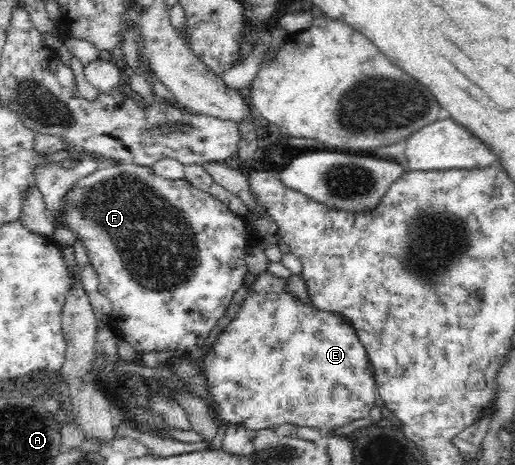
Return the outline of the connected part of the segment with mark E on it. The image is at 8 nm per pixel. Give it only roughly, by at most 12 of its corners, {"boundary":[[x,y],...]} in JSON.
{"boundary":[[247,272],[195,359],[220,420],[333,431],[368,418],[356,330]]}

